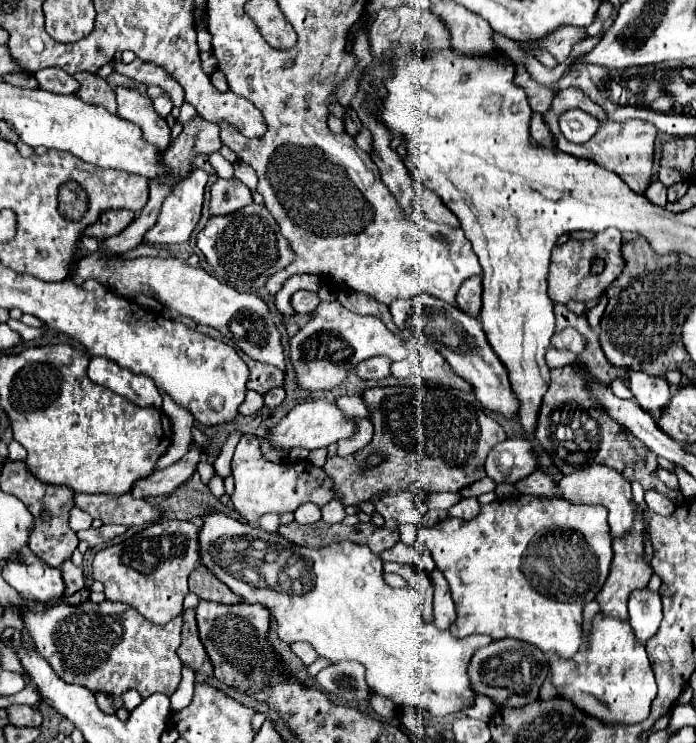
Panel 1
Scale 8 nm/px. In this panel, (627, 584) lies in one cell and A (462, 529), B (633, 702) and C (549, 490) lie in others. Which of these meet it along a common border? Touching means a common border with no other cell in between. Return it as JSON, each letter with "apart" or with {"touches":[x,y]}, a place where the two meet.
{"A":{"touches":[608,570]},"B":{"touches":[612,617]},"C":"apart"}

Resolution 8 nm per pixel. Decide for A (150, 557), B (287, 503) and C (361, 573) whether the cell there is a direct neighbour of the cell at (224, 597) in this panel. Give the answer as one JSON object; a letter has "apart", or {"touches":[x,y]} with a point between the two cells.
{"A":{"touches":[188,578]},"B":"apart","C":{"touches":[221,581]}}

